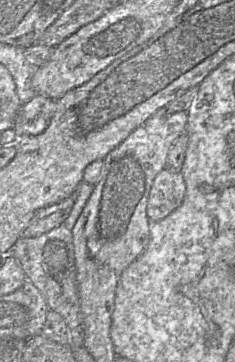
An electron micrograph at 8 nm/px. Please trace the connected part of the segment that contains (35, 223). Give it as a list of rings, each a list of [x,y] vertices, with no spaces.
[[[75,192],[60,202],[38,210],[34,218],[23,230],[22,236],[36,237],[63,224],[73,207],[74,201]]]

